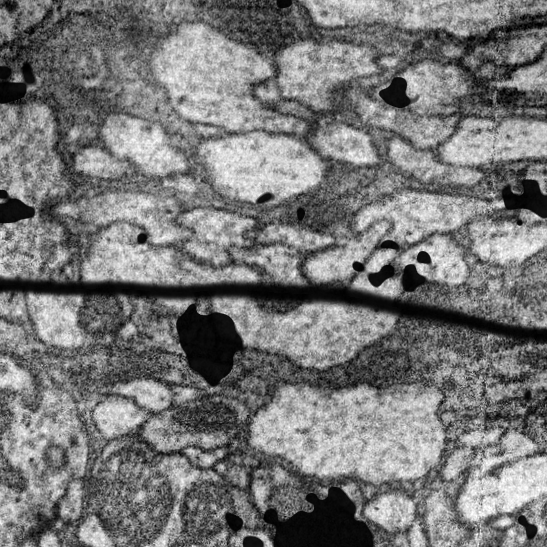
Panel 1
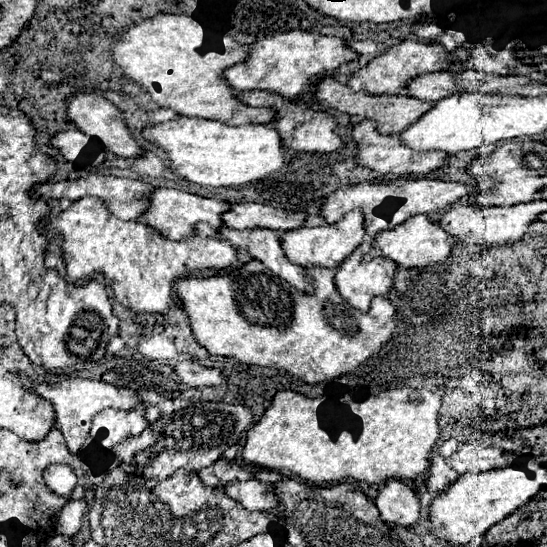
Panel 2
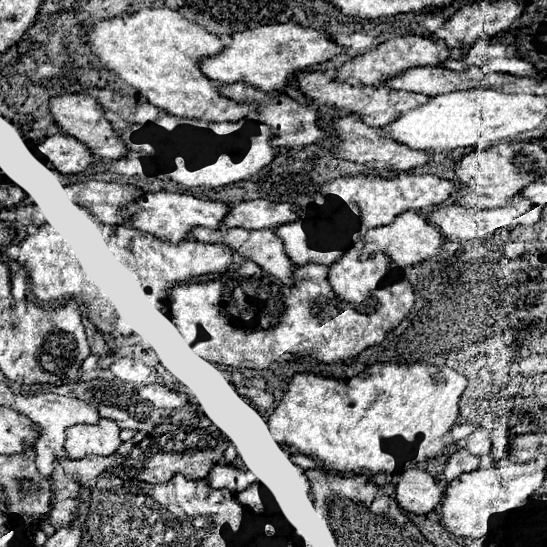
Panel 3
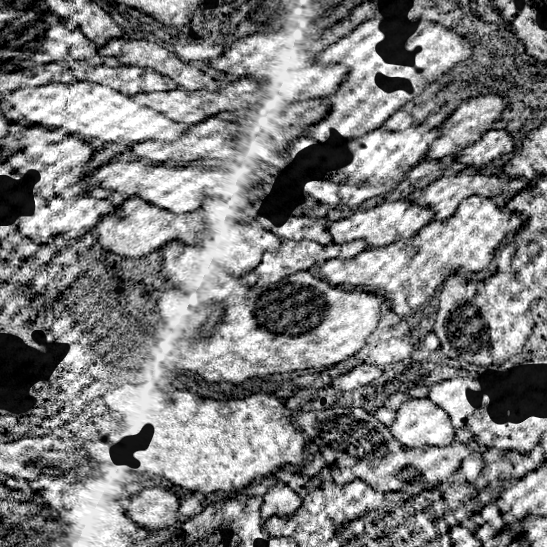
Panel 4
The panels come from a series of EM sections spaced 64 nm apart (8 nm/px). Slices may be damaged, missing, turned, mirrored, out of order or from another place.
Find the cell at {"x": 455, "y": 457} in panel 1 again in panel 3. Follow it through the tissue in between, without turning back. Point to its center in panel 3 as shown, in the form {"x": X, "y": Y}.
{"x": 462, "y": 462}

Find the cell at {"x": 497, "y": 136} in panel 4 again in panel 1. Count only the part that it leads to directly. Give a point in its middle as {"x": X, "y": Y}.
{"x": 92, "y": 162}

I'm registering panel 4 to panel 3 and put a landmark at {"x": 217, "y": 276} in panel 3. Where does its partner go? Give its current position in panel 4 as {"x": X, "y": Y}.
{"x": 325, "y": 285}

